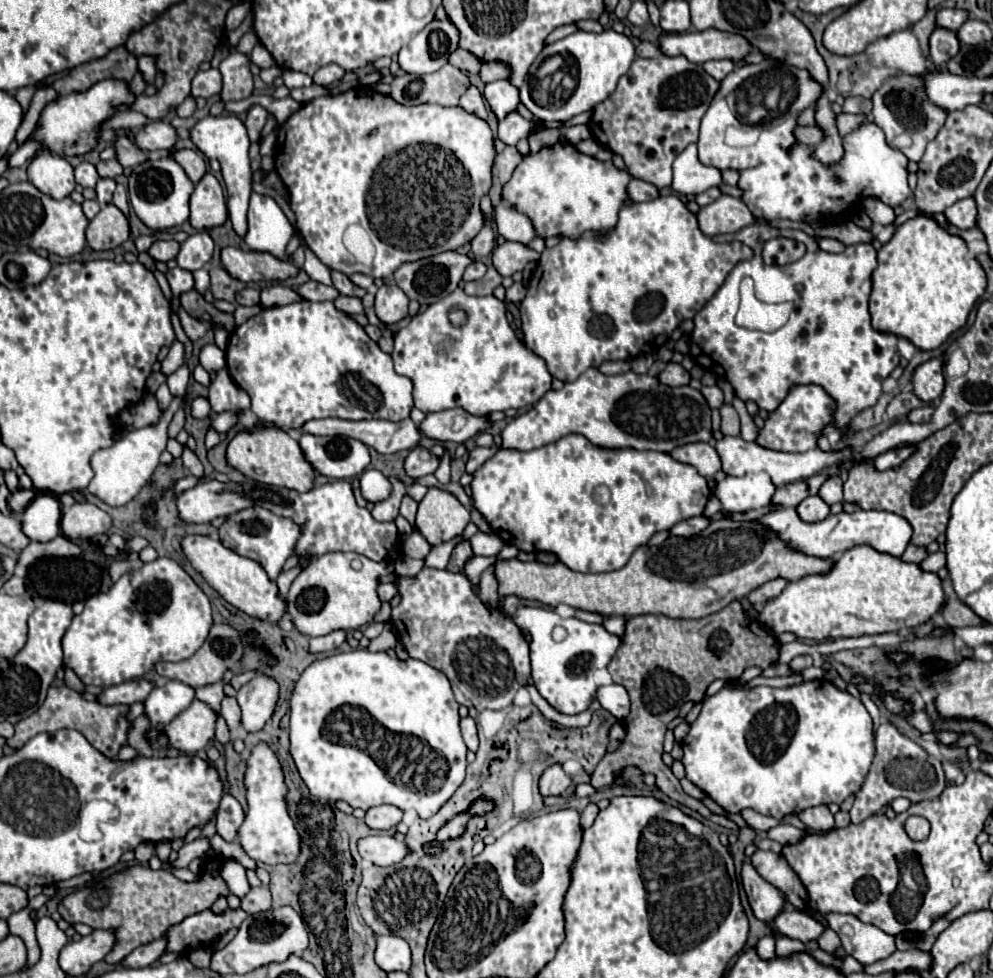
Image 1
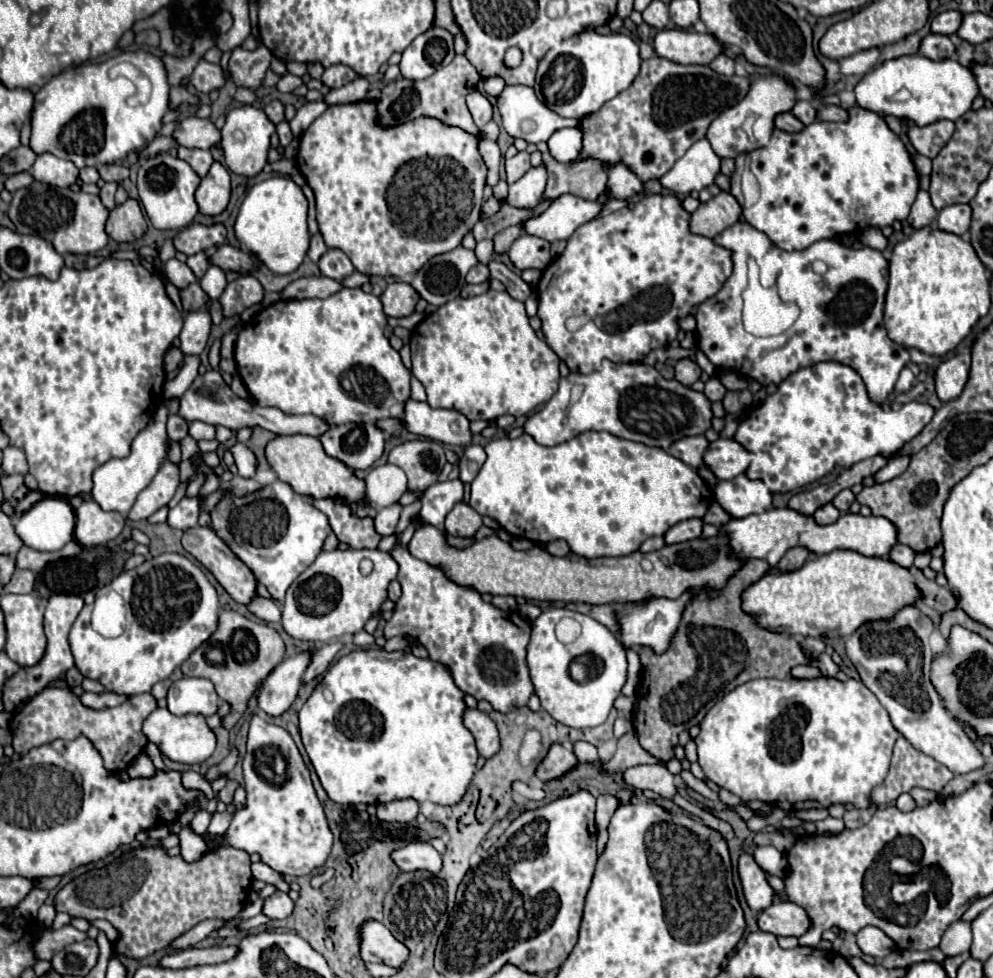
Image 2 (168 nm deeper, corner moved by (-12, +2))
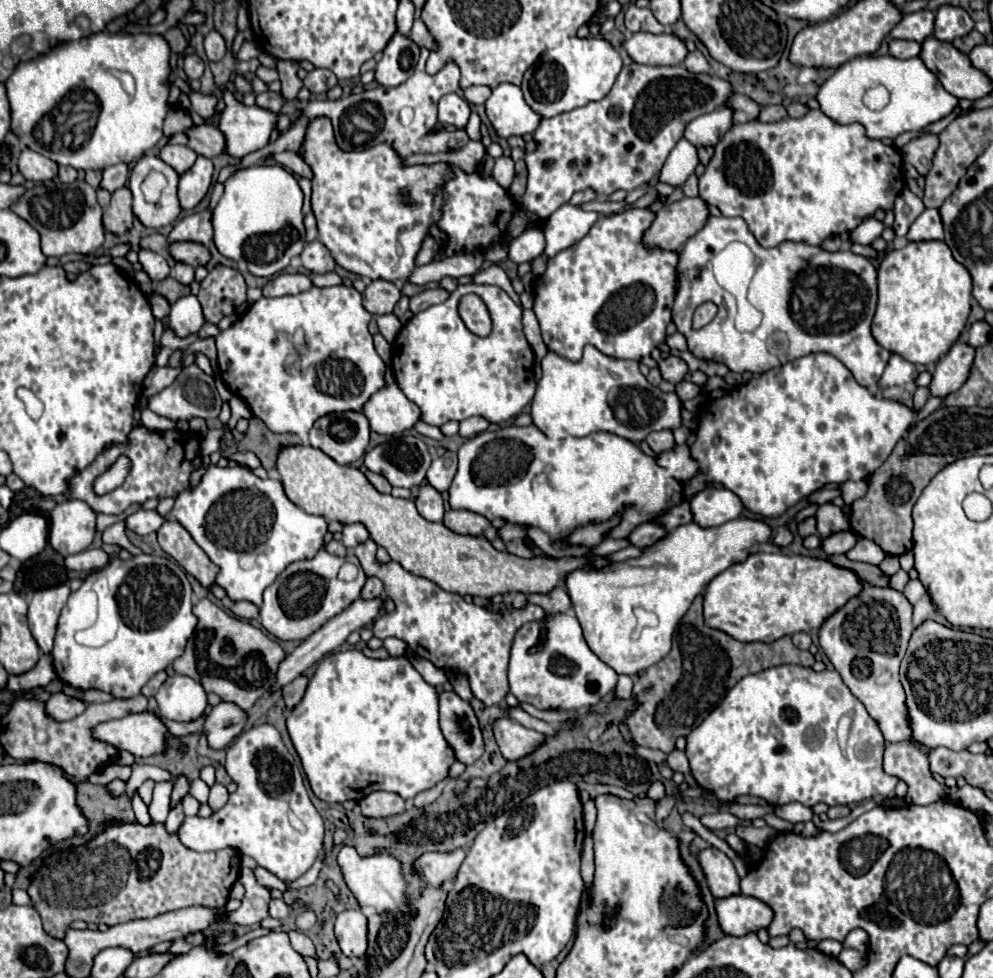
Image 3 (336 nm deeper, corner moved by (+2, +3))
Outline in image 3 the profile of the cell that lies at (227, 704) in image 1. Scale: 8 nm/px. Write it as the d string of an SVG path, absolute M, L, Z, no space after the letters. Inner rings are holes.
M254 726L246 730L228 750L226 750L226 772L232 776L232 780L238 784L238 790L230 794L224 808L214 812L210 818L186 818L178 830L180 840L184 846L196 850L196 852L208 852L208 850L220 850L220 848L236 848L240 854L252 856L258 866L266 868L274 876L278 876L282 882L292 882L300 878L314 860L318 858L324 842L324 822L314 804L308 798L308 792L302 782L300 768L296 766L296 760L286 750L280 732L270 726Z

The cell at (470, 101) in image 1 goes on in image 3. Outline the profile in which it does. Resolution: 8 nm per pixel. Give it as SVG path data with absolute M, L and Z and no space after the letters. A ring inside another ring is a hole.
M446 94L438 102L438 120L442 124L452 124L456 128L464 128L470 116L468 102L458 94Z

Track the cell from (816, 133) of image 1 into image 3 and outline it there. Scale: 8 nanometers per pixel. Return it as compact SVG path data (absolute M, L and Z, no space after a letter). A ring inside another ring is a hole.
M732 94L728 98L728 102L724 104L728 110L732 110L732 120L734 122L750 122L750 120L756 120L758 118L758 104L754 104L754 100L750 100L748 96L742 96L742 94Z

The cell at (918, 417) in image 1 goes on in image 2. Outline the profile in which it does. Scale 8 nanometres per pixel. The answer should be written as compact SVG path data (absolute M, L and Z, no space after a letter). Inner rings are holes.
M820 363L812 365L808 369L800 369L792 373L788 379L784 379L776 393L768 395L766 401L758 407L752 407L744 421L740 423L734 439L740 441L748 451L754 453L752 465L748 469L748 477L762 479L772 493L778 491L794 491L810 481L820 479L822 475L830 473L834 465L850 467L862 459L874 457L878 453L892 455L898 451L906 441L910 441L914 435L918 435L924 425L930 423L934 417L934 407L928 403L906 403L900 411L882 409L880 405L868 401L868 393L864 389L864 383L860 375L840 363Z

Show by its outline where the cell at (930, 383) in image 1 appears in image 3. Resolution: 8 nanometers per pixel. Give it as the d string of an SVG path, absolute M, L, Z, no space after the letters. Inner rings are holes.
M958 340L950 348L950 352L936 364L930 384L932 396L946 398L948 394L956 392L966 382L972 362L974 362L974 348L964 340Z

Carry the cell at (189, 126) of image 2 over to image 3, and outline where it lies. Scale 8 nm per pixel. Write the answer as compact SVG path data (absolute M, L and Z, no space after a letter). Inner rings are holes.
M202 124L202 126L186 130L186 134L190 138L188 146L196 154L202 154L206 158L214 158L214 156L220 156L226 152L226 138L216 126Z

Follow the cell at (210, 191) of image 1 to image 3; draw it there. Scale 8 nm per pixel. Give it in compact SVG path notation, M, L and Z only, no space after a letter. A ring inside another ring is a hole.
M198 156L194 166L180 176L178 198L182 210L194 208L208 192L212 182L212 162L206 156Z

